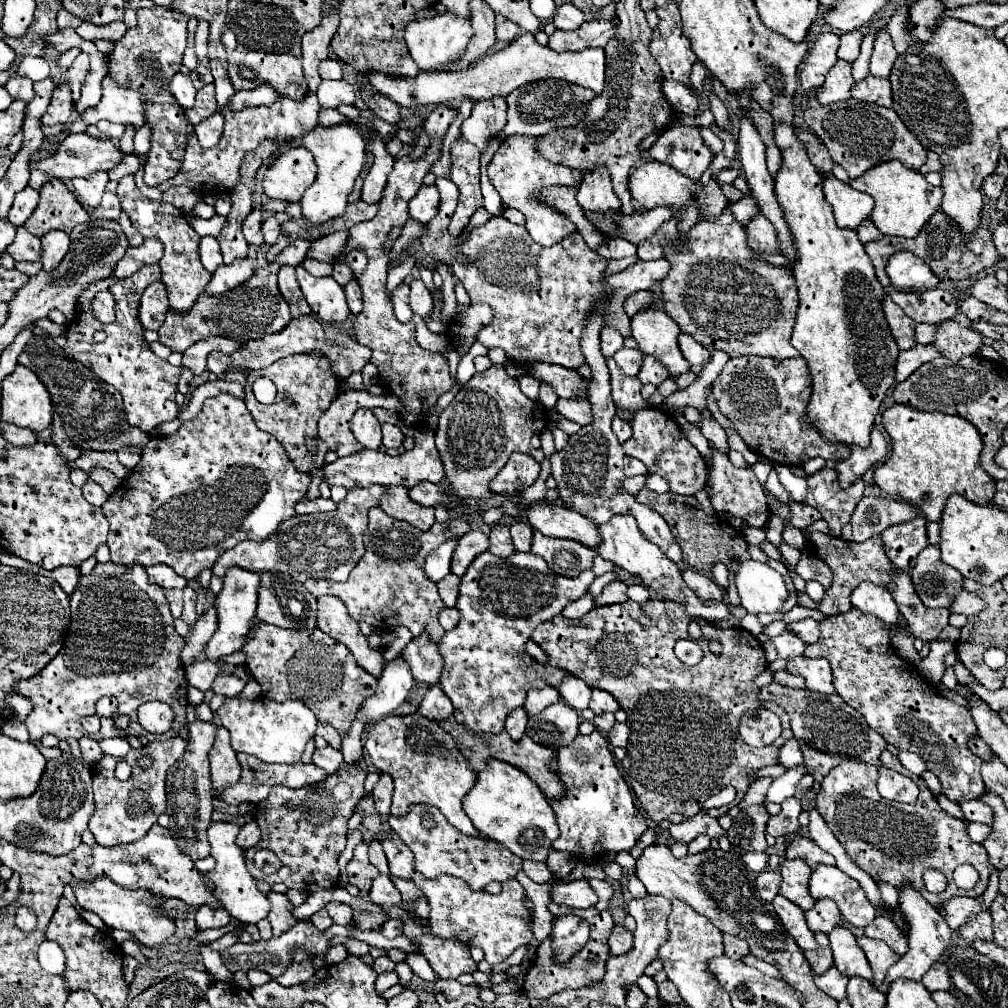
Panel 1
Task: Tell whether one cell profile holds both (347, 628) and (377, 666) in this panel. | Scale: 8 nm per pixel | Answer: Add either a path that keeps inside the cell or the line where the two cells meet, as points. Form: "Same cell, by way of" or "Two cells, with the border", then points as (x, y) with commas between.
Same cell, by way of (359, 651)

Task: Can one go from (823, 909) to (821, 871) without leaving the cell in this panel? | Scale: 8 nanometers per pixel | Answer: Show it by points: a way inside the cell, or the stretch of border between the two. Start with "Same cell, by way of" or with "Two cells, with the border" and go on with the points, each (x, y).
Two cells, with the border (815, 900), (822, 898), (834, 900), (843, 916), (844, 924)

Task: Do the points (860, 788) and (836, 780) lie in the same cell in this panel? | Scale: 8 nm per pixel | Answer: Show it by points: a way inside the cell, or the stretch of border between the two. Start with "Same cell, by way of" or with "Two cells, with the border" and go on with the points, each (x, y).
Same cell, by way of (848, 780)

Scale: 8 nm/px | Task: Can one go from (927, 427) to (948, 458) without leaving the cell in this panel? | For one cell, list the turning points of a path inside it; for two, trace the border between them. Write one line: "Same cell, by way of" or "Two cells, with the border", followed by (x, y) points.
Same cell, by way of (942, 440)

